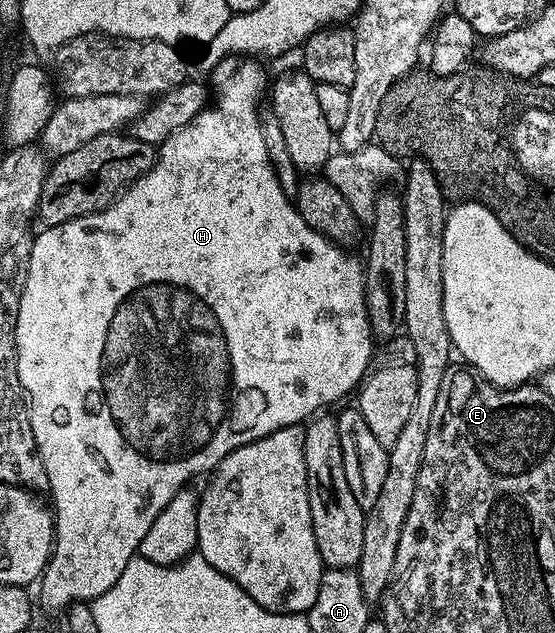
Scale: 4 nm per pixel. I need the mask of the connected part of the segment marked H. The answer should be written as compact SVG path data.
M228 56L219 66L215 66L211 73L211 100L208 106L201 111L190 124L175 130L171 138L167 138L157 148L157 160L147 170L145 176L140 176L134 183L130 184L116 200L112 200L106 208L99 210L95 214L80 216L74 220L63 222L54 228L42 227L41 233L31 240L31 266L27 270L27 286L23 290L23 298L19 302L19 318L17 319L17 369L19 370L19 382L27 397L29 405L29 421L31 430L35 434L35 442L39 454L43 458L43 466L47 470L47 482L49 483L48 495L53 496L51 500L51 511L55 517L55 543L53 554L49 557L48 564L45 565L44 572L39 577L41 584L41 604L49 612L64 613L65 609L72 604L82 602L92 602L99 594L107 594L115 582L121 580L124 568L130 558L137 555L139 542L147 535L147 530L151 530L151 522L159 518L159 510L175 498L175 494L180 488L186 487L196 476L204 477L212 473L217 463L227 454L231 454L239 446L255 442L267 434L271 434L280 428L286 428L292 424L301 424L308 421L314 414L320 413L328 404L333 404L336 400L341 400L349 391L352 393L364 381L370 371L369 359L373 356L373 344L375 337L369 325L369 315L365 305L365 269L362 261L353 256L345 257L346 249L342 245L332 241L328 236L319 234L297 212L296 203L287 194L283 194L283 186L279 186L279 178L275 178L275 170L267 158L267 146L263 146L263 130L261 129L261 116L257 112L257 103L261 100L261 95L266 95L267 80L265 84L265 72L261 69L262 61L257 58L246 58L244 56Z

